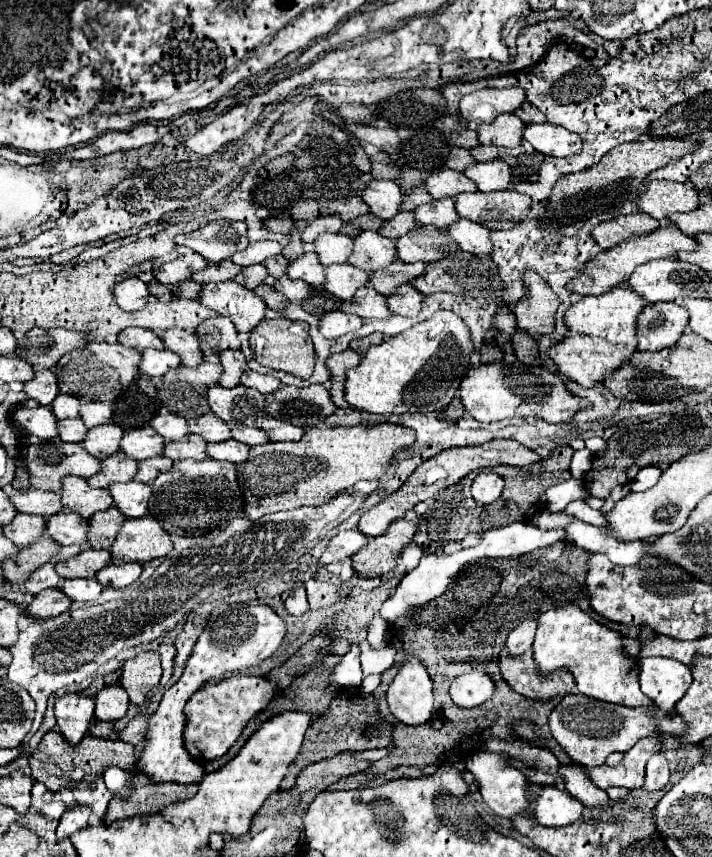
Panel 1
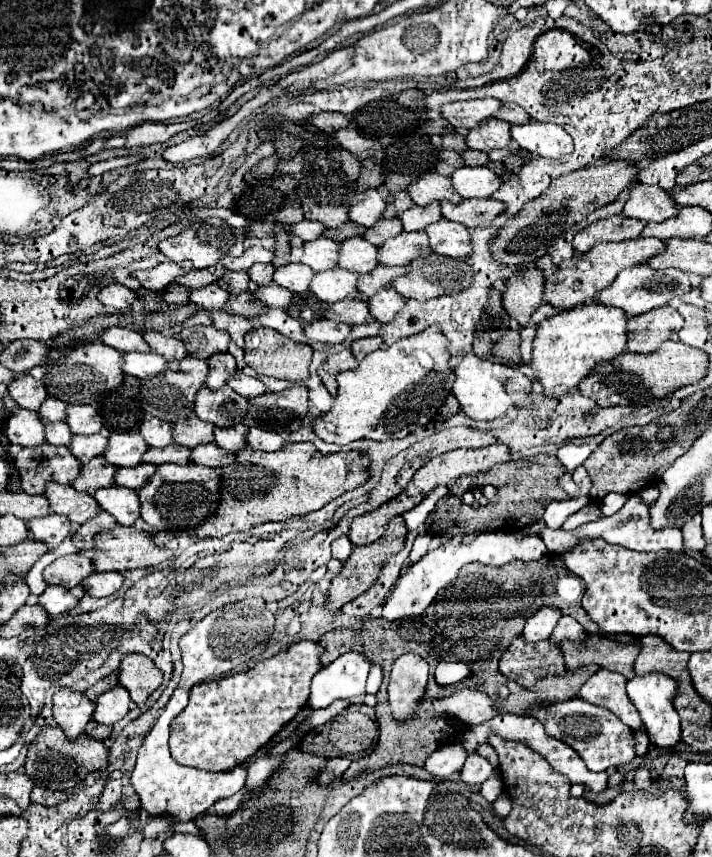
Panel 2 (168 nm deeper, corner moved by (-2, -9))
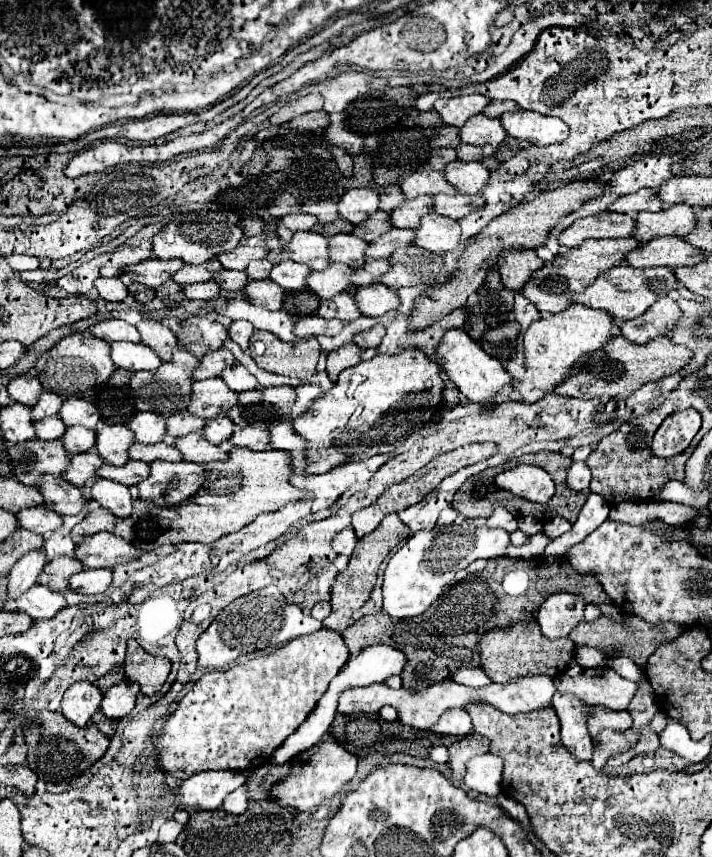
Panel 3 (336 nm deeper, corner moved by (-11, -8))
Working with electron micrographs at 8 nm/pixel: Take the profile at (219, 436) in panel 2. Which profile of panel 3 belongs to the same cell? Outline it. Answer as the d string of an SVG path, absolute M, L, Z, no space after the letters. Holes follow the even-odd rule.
M225 416L225 418L211 418L205 422L205 438L211 442L211 444L221 444L221 442L227 442L235 432L235 424Z

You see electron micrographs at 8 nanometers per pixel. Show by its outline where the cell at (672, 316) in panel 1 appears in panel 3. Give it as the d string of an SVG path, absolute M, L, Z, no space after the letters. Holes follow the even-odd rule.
M659 298L643 318L627 320L621 324L621 336L625 336L633 344L647 344L657 336L665 336L675 328L681 318L681 308L675 300Z

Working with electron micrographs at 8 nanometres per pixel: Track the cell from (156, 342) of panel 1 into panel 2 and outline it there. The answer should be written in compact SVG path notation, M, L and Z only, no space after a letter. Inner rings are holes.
M108 327L100 331L100 339L104 345L110 345L122 353L128 351L150 351L148 343L142 339L140 333L126 329L126 327Z

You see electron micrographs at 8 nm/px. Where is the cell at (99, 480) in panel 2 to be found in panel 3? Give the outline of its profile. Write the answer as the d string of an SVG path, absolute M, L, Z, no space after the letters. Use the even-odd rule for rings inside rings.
M83 452L83 454L75 454L71 456L71 468L67 468L67 474L63 474L65 480L73 482L75 486L83 486L89 480L97 480L99 474L97 470L103 466L103 458L95 452Z

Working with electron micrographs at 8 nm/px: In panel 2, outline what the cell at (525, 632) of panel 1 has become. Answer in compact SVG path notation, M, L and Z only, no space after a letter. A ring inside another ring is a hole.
M540 607L540 611L536 611L524 627L524 637L526 641L534 643L534 641L542 641L548 639L554 631L554 627L558 625L558 619L562 617L560 609L556 607Z

